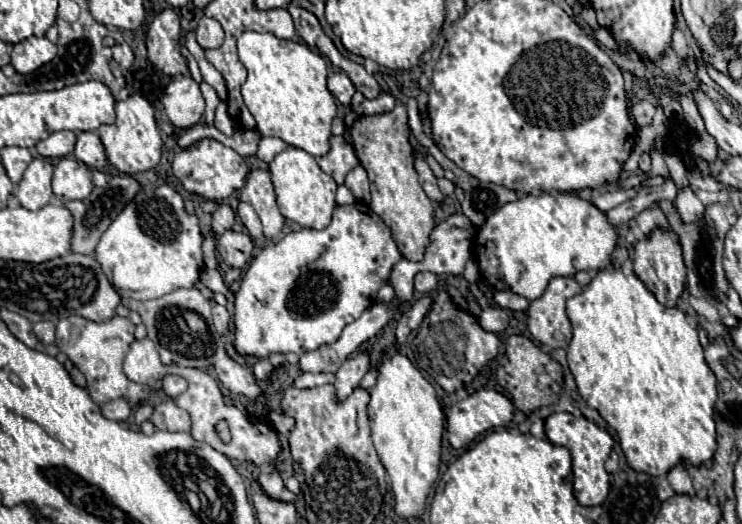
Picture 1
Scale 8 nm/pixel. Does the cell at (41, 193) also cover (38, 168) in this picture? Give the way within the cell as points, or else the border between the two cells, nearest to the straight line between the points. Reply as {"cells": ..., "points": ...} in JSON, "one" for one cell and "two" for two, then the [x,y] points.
{"cells":"one","points":[[41,182]]}

